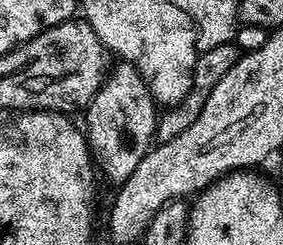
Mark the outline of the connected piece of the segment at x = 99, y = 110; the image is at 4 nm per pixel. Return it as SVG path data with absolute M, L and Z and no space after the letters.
M118 62L110 70L105 84L84 108L83 130L89 140L89 149L95 160L95 167L113 182L120 185L135 173L139 161L154 146L157 133L159 109L149 91L148 84L130 63Z

